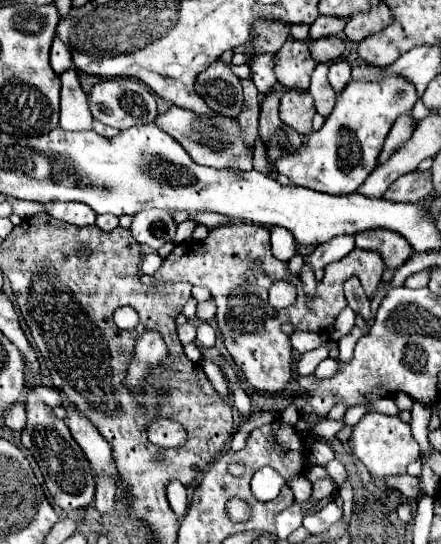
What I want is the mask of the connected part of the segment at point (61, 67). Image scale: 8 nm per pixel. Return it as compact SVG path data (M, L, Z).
M58 37L54 39L52 49L50 49L50 65L52 65L54 73L58 73L58 75L62 75L62 73L66 73L66 71L70 71L74 67L70 49Z

